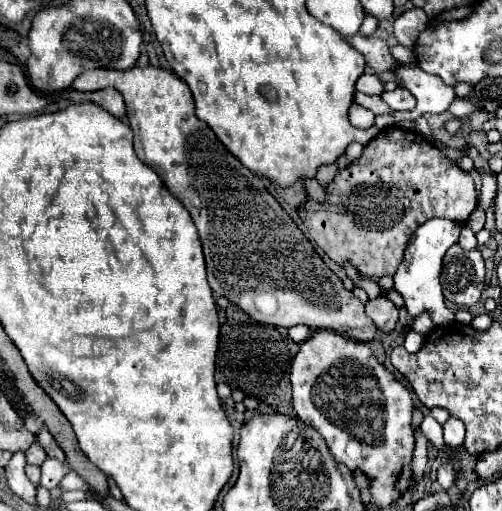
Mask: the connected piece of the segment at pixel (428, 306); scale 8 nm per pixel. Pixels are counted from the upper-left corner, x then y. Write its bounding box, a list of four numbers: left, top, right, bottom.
[394,219,462,327]

